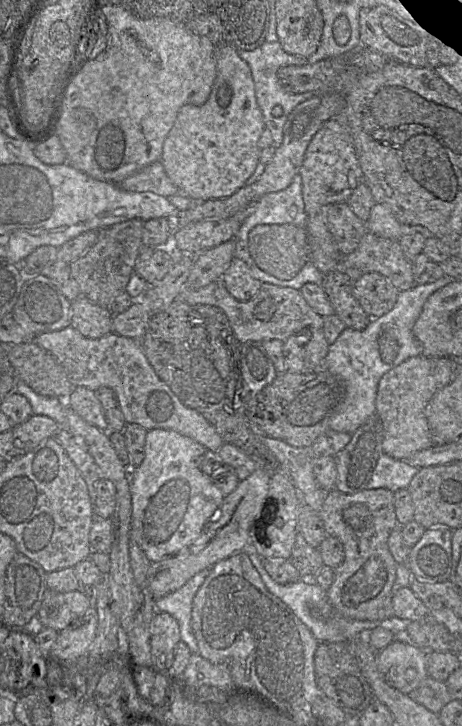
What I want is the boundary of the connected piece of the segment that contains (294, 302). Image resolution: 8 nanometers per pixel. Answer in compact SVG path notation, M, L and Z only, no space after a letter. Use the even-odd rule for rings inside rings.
M222 279L215 280L199 289L184 289L176 301L190 305L209 305L221 309L239 342L262 342L265 340L285 341L304 327L312 330L323 328L323 317L305 301L300 290L262 283L258 293L248 301L235 299L226 289Z

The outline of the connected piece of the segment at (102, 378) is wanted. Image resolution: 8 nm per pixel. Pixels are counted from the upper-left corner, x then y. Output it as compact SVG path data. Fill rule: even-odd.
M71 326L37 334L33 341L56 359L73 387L84 386L92 391L101 387L110 388L117 397L126 423L138 424L147 431L173 430L213 452L225 443L215 428L199 412L186 407L157 376L139 341L117 333L90 339Z

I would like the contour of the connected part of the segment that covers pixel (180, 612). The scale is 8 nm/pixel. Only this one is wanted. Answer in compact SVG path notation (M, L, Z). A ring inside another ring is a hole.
M210 569L198 572L178 590L155 601L156 611L166 612L177 620L180 640L189 647L192 654L199 654L198 643L191 628L192 602L209 573Z

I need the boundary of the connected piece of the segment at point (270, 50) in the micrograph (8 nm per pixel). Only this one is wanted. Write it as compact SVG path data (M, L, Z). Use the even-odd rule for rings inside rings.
M265 41L261 46L252 51L242 49L236 50L239 56L248 63L251 69L255 84L256 99L263 114L265 129L268 129L271 132L275 146L277 147L281 145L283 141L283 127L290 112L301 102L315 96L315 93L313 92L293 93L286 90L277 77L277 71L284 66L302 66L309 64L307 59L309 59L310 56L302 57L289 54L282 48L278 41Z

